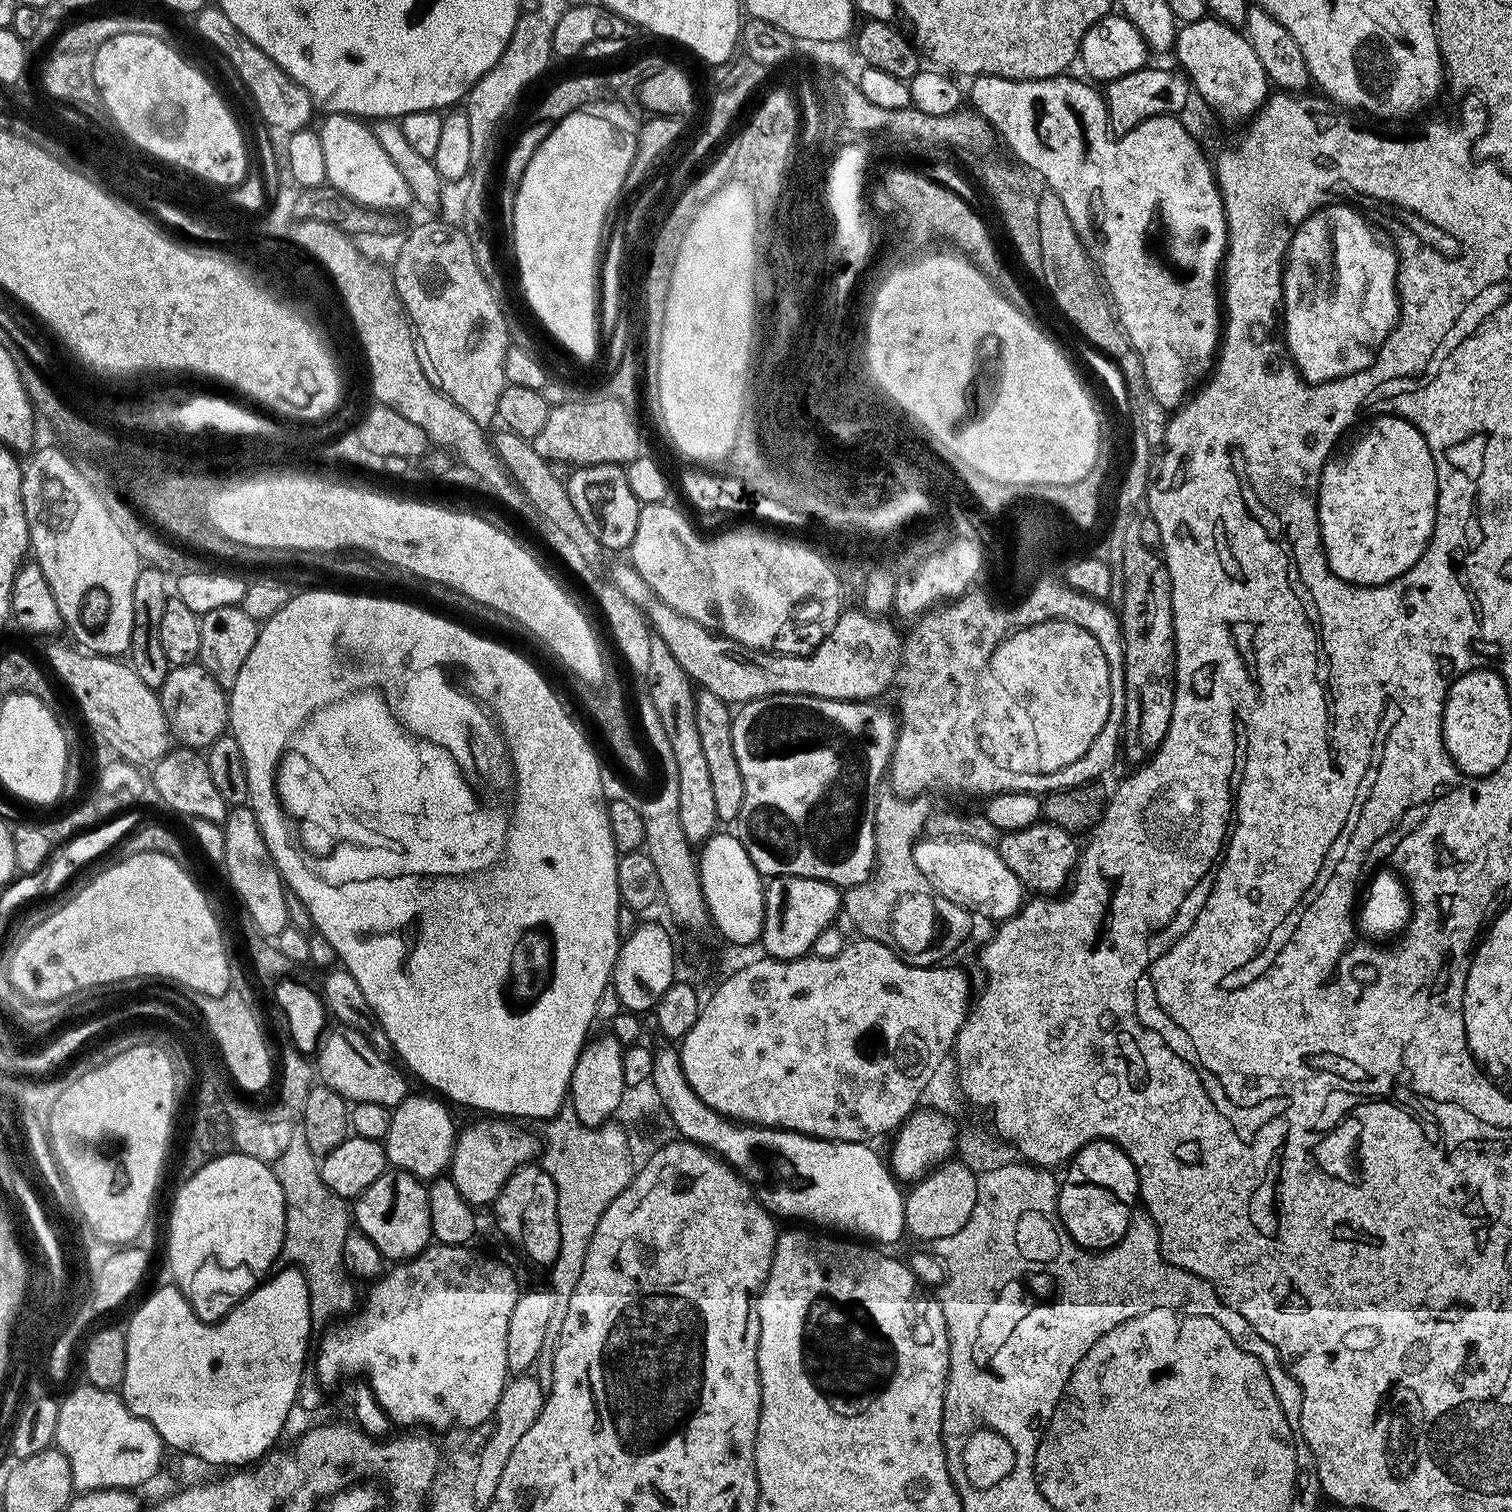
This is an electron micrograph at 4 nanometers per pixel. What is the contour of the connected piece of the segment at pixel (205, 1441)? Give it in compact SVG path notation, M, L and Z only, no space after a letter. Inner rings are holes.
M284 1266L280 1273L269 1275L267 1279L253 1289L251 1293L219 1323L204 1323L196 1316L195 1310L188 1304L188 1300L176 1286L160 1288L136 1313L126 1327L126 1364L122 1385L124 1404L136 1416L141 1416L154 1430L158 1430L160 1439L169 1449L177 1452L190 1453L204 1458L211 1466L218 1464L236 1464L232 1466L248 1466L261 1458L267 1457L277 1447L276 1439L284 1436L286 1414L296 1403L296 1396L300 1393L300 1381L306 1375L304 1369L304 1355L308 1352L308 1335L314 1332L310 1318L310 1298L306 1278L298 1269Z

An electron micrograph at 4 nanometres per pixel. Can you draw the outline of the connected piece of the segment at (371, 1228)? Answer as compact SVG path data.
M388 1168L352 1204L352 1220L388 1262L403 1262L417 1256L431 1243L427 1185L408 1171Z

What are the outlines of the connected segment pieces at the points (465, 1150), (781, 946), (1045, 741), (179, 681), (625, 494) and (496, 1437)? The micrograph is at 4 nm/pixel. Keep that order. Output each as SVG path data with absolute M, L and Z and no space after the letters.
M476 1118L469 1128L459 1129L456 1145L452 1151L450 1179L458 1186L458 1194L466 1198L473 1206L479 1204L491 1205L502 1190L506 1178L515 1168L527 1164L537 1155L538 1140L528 1132L515 1128L515 1123L504 1118Z
M774 876L767 881L764 890L764 929L760 931L759 943L769 957L774 960L796 960L813 951L818 936L837 923L836 915L842 912L842 892L834 884L825 880L802 878L801 876Z
M1052 619L1016 628L997 644L992 653L994 674L1006 686L1008 696L1030 696L1030 702L1034 702L1032 718L1038 726L1042 750L1042 778L1082 758L1090 742L1106 725L1107 715L1110 714L1110 666L1107 665L1098 638L1074 622Z
M199 662L169 667L166 682L158 691L171 739L177 745L207 750L218 737L229 731L229 693L210 678Z
M599 464L576 468L573 473L572 477L567 477L566 485L570 501L587 529L594 534L604 550L631 549L642 505L638 498L634 498L634 490L630 490L627 471L618 464Z
M522 1374L513 1377L507 1387L504 1388L502 1398L499 1399L499 1404L496 1407L496 1414L494 1417L494 1425L496 1429L493 1430L488 1441L485 1442L481 1452L479 1450L474 1470L474 1492L473 1502L475 1509L482 1510L490 1504L494 1498L494 1493L498 1490L499 1479L502 1478L502 1473L506 1468L506 1463L510 1460L510 1455L513 1454L514 1448L518 1446L518 1442L522 1440L522 1435L526 1434L528 1430L537 1421L538 1415L541 1414L541 1410L544 1409L545 1391L539 1382L530 1378L531 1376Z

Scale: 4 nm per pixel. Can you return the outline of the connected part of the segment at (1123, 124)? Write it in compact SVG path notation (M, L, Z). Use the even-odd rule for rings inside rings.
M1145 66L1134 70L1130 74L1126 74L1117 80L1107 81L1106 87L1103 89L1102 95L1104 104L1108 108L1108 122L1111 131L1116 134L1129 132L1131 128L1136 128L1142 122L1146 122L1155 116L1176 116L1188 104L1188 99L1193 99L1194 88L1183 71L1175 70L1171 72L1168 68L1152 68L1153 66Z

